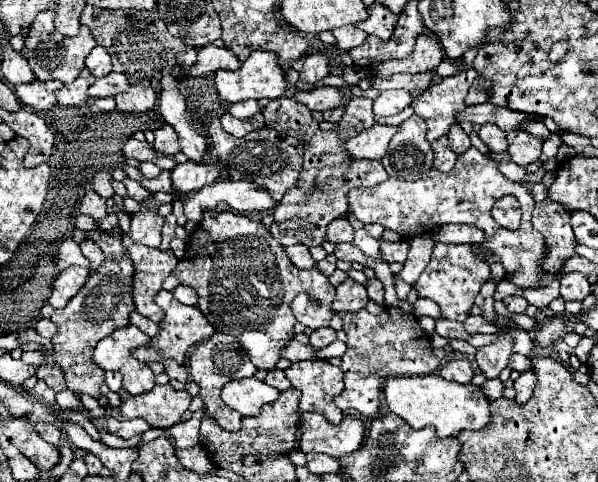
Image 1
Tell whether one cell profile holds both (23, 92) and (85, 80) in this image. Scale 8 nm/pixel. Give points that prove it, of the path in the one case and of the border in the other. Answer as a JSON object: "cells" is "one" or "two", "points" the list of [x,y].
{"cells":"two","points":[[57,104],[55,91],[57,89],[60,89],[64,84]]}

